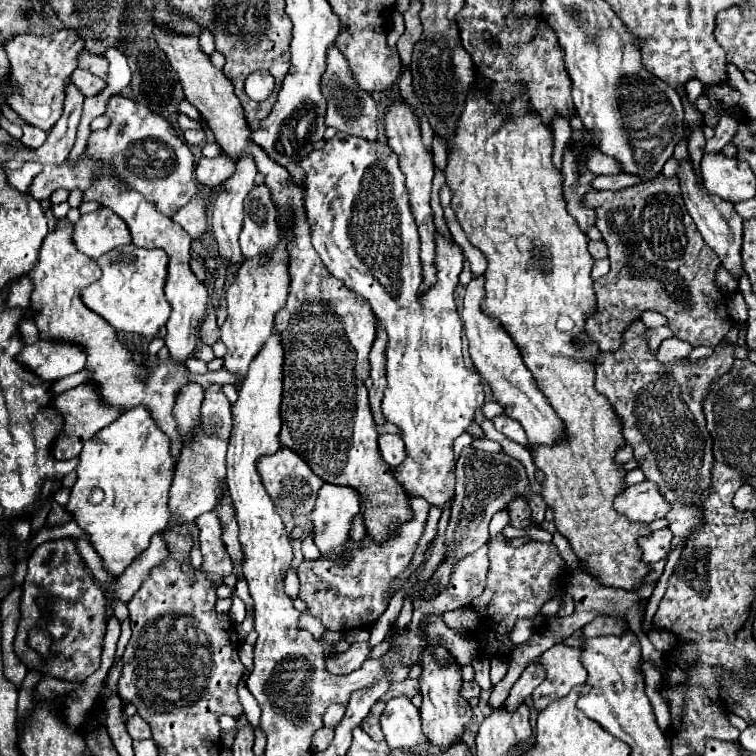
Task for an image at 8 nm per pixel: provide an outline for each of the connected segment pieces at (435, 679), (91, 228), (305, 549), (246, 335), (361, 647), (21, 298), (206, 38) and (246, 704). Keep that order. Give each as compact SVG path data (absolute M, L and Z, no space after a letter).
M423 661L425 669L423 675L419 679L421 683L421 695L423 695L423 705L421 705L421 721L423 721L423 733L427 735L427 739L441 747L441 749L449 749L455 743L461 741L461 735L465 733L467 725L473 719L473 711L467 703L467 699L463 699L459 695L461 689L461 671L459 665L453 667L439 667L435 665L435 661Z
M99 207L93 213L81 215L73 229L73 241L81 253L99 259L115 247L129 245L131 233L127 231L127 223L123 223L115 211L109 207Z
M313 531L301 541L301 549L305 560L317 559L320 556L320 552L316 547L313 540Z
M283 235L283 247L279 247L279 255L267 263L267 267L259 267L259 259L245 261L241 269L237 271L235 283L227 289L227 319L221 325L221 341L227 347L227 353L223 357L223 367L237 377L237 383L233 387L237 389L239 383L245 379L247 369L255 355L263 349L267 337L273 331L273 319L275 313L285 305L287 293L289 293L289 273L287 273L287 251L285 251L287 239Z
M369 641L353 643L343 655L337 655L337 659L335 657L327 659L327 671L331 671L333 675L347 675L347 673L359 669L371 651L373 651L373 647L369 645Z
M21 277L19 281L13 283L7 295L7 303L11 307L29 307L29 297L31 297L31 281L27 277Z
M201 31L201 35L199 35L199 49L205 55L211 55L215 51L215 43L211 39L211 31Z
M245 675L239 679L237 693L244 708L244 715L253 728L257 728L260 723L261 709L256 699L251 695L245 684Z

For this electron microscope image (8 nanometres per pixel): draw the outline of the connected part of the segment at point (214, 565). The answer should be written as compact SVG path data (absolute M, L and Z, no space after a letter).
M209 511L207 515L201 515L201 519L197 519L197 527L201 531L199 543L203 551L201 571L211 577L231 575L233 563L231 563L231 557L227 555L227 549L223 547L217 515L213 511Z

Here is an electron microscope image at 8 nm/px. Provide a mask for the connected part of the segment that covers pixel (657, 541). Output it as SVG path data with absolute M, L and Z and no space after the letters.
M661 529L661 531L653 531L651 535L647 537L641 537L637 543L639 543L639 549L641 549L641 561L643 563L655 563L655 561L661 561L667 557L667 551L669 551L669 545L671 545L671 531L667 529Z

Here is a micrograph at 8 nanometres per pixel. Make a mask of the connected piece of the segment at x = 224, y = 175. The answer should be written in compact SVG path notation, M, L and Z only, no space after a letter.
M225 153L209 159L201 157L197 161L197 181L205 187L217 187L225 179L229 179L235 173L235 161L231 161Z

